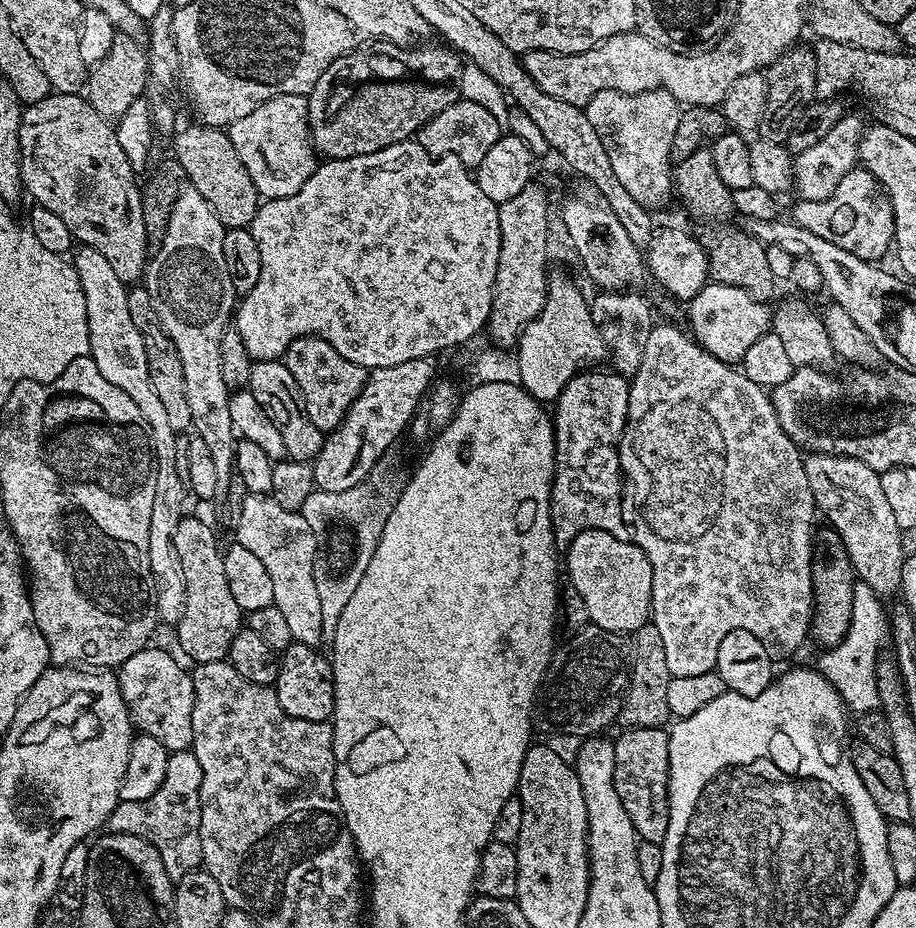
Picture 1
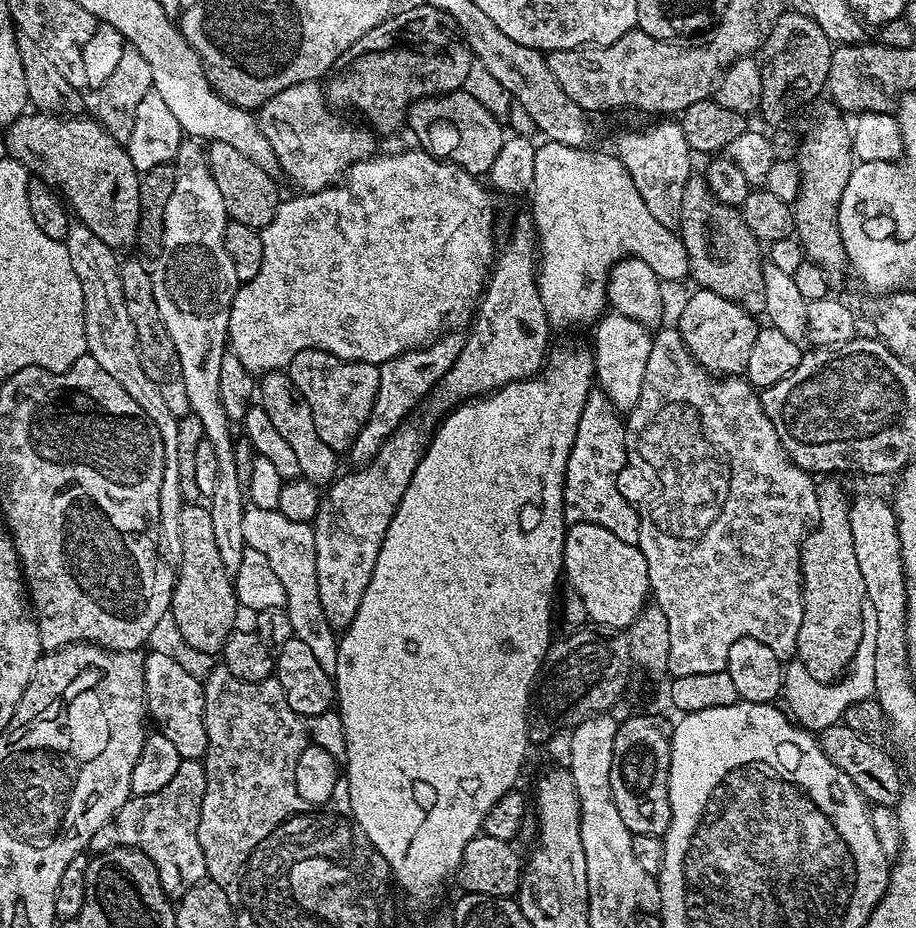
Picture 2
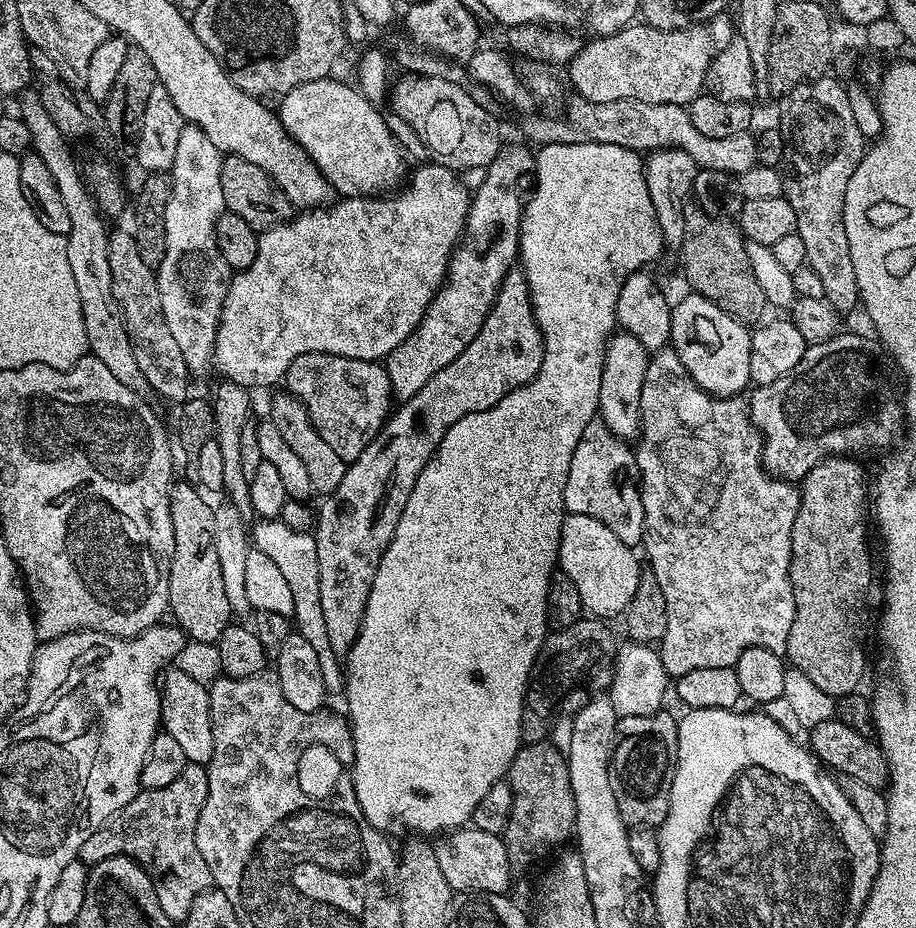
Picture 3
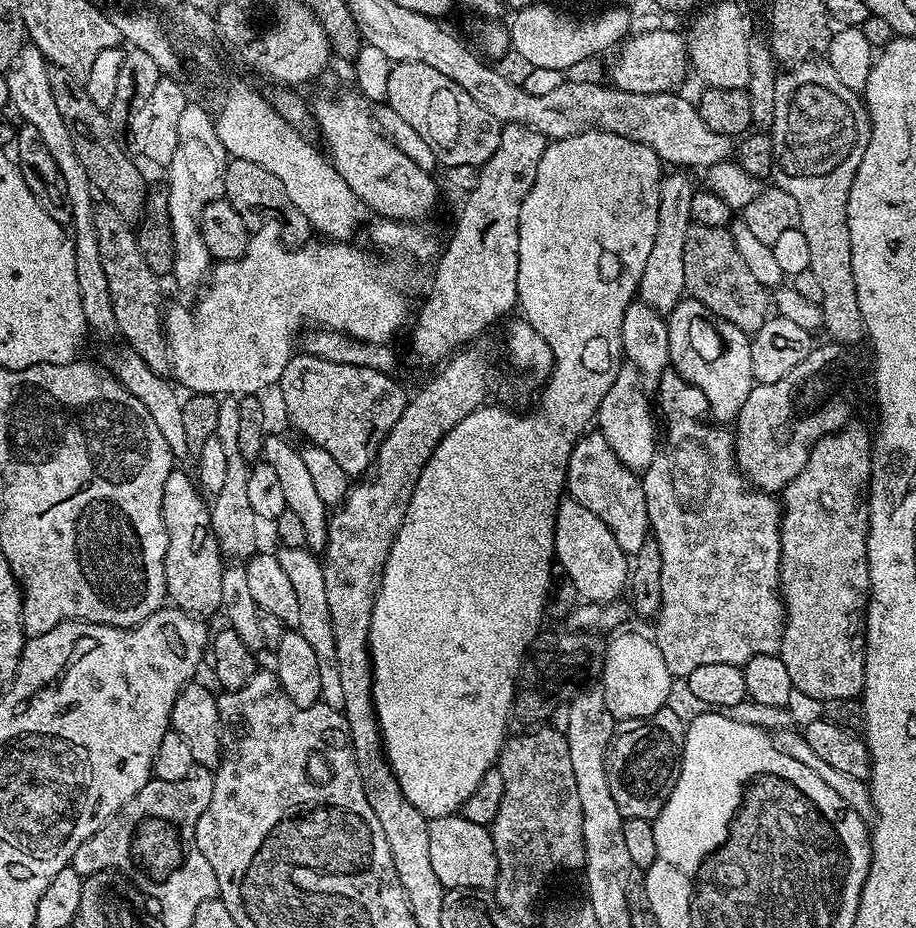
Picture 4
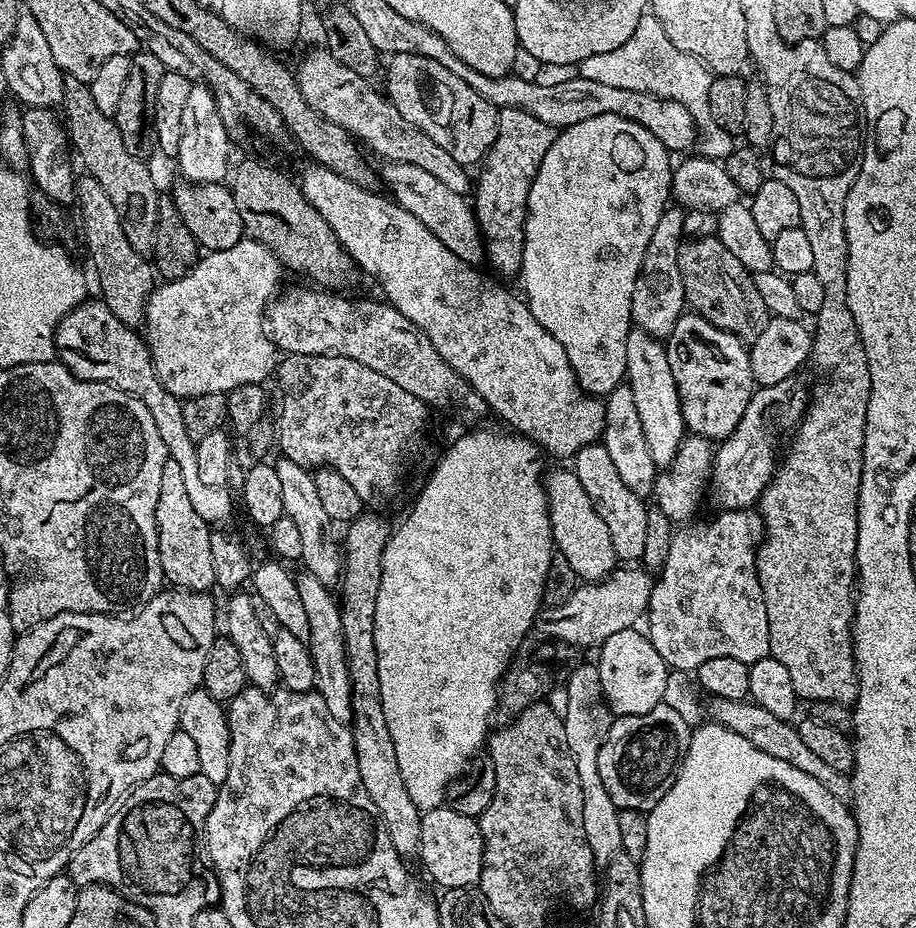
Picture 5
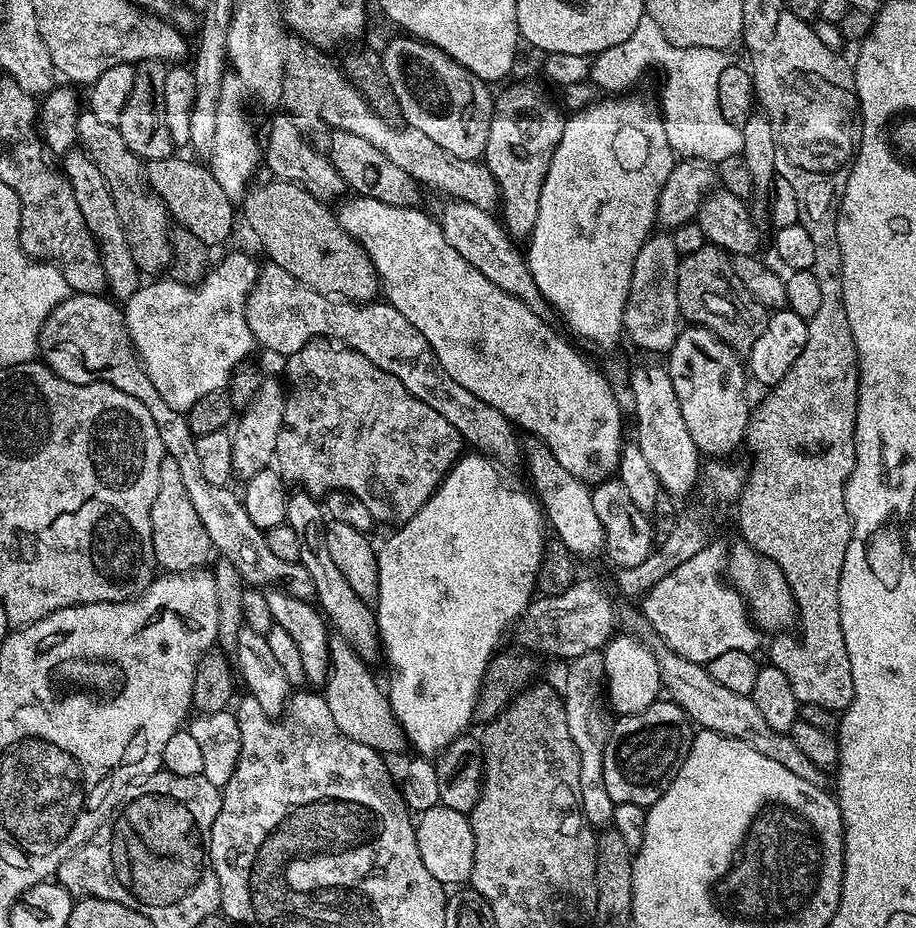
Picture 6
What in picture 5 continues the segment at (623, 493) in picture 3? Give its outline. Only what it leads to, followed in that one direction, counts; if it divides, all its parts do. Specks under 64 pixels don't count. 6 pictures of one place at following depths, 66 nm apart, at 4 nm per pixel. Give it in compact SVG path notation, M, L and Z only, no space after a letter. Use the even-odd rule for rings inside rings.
M603 443L587 444L586 447L576 451L574 457L574 471L578 482L582 482L582 490L590 494L590 502L594 502L594 510L598 510L598 518L606 522L606 530L610 530L610 542L614 542L616 559L620 562L636 562L641 559L645 549L646 522L649 509L644 506L645 501L622 478L618 478L618 469L614 467L614 461L611 460L610 454L606 454Z

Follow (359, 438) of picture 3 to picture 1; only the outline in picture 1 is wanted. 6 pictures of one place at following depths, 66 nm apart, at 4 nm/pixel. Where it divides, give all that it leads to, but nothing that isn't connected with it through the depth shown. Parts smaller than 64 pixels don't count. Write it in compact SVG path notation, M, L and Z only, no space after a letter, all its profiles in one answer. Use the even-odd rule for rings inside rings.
M321 336L298 338L284 351L282 361L293 374L298 390L301 391L306 414L323 434L340 427L344 415L348 413L368 380L369 369L342 358L342 354L338 354L338 350L334 350L334 346L330 346L330 342L326 342Z

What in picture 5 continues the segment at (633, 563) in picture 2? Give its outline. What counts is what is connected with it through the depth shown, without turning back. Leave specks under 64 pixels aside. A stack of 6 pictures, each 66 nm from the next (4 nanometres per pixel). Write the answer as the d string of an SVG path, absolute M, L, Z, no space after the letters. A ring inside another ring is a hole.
M571 467L556 468L544 477L544 493L548 499L548 513L552 527L552 542L555 551L566 562L570 562L570 570L576 572L577 577L584 582L595 582L612 575L618 567L614 542L610 542L610 530L606 530L606 522L598 518L598 510L594 510L594 502L590 502L590 494L582 490L582 482L578 482L575 471Z

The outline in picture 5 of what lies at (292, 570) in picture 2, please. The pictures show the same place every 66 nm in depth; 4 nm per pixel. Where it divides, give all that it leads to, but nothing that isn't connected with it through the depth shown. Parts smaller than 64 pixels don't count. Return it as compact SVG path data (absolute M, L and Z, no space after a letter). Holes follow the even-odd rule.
M301 571L296 576L298 595L302 597L302 606L306 609L306 618L310 618L310 634L307 645L312 650L314 658L314 670L316 671L315 691L326 702L330 714L334 718L348 722L352 718L352 687L350 686L350 674L348 663L344 657L344 635L342 634L342 618L340 606L333 591L326 587L314 574Z

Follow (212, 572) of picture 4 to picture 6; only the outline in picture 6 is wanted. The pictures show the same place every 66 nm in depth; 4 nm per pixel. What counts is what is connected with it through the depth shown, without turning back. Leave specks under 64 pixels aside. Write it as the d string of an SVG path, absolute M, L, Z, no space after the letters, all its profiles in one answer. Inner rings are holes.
M167 455L158 470L158 494L154 494L150 522L156 563L165 573L194 572L209 563L208 555L213 555L214 549L206 534L206 526L202 526L202 518L198 518L194 510L190 494L186 494L186 486L182 483L182 470L178 470L174 458Z

